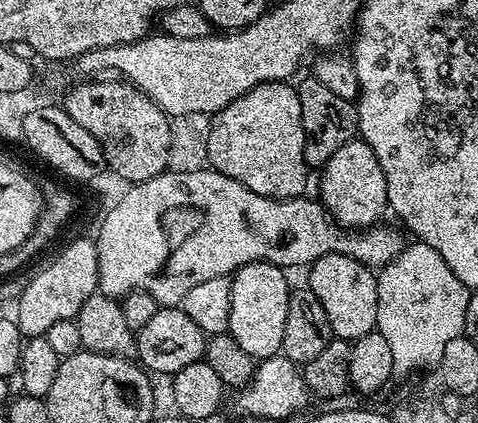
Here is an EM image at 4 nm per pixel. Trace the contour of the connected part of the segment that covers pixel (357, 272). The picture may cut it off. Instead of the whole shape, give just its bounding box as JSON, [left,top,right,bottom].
[306,253,378,341]

